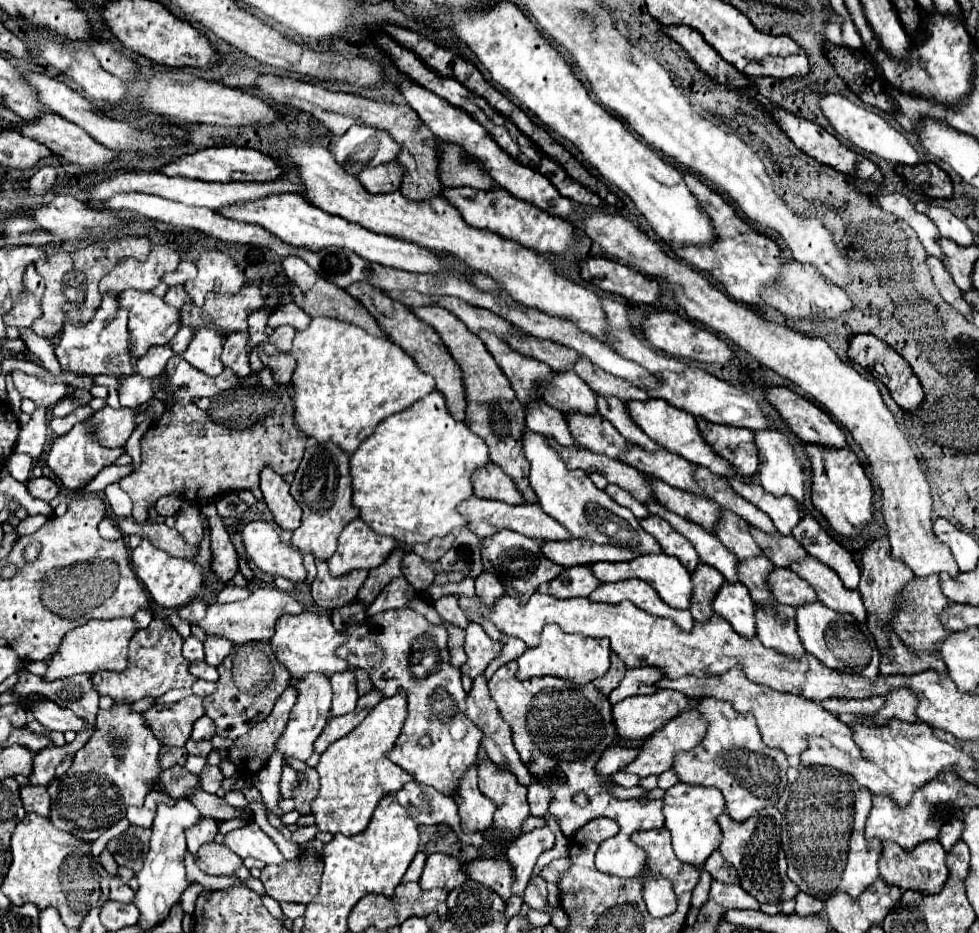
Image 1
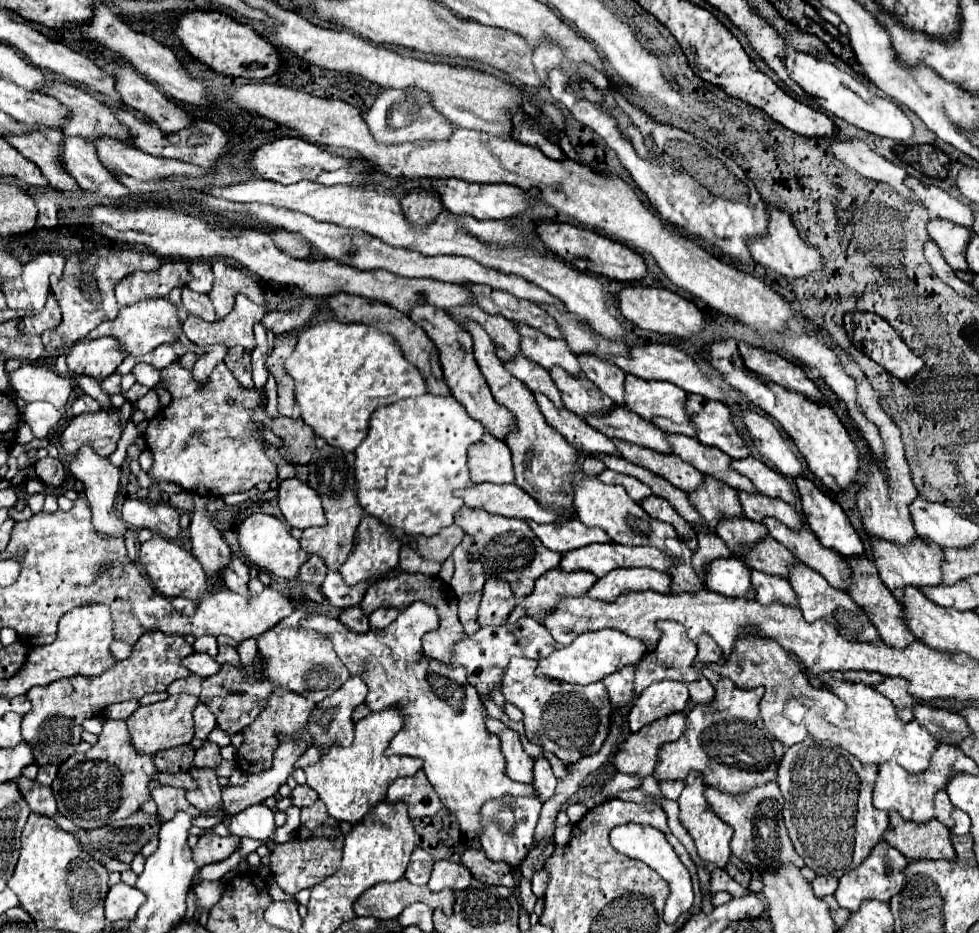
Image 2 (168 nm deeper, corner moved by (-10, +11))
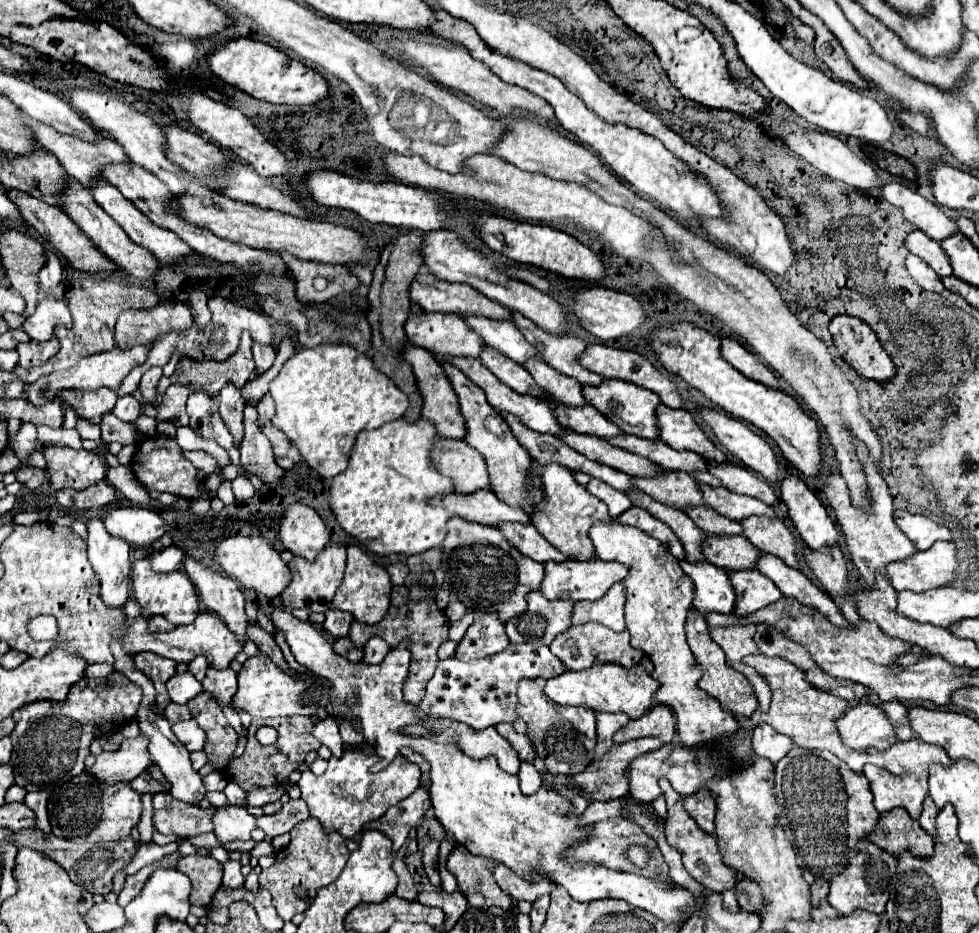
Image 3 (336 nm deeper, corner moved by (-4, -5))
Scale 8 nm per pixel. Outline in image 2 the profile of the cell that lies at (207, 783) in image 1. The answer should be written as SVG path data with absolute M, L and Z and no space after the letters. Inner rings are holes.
M204 742L204 746L200 750L196 750L196 758L194 758L194 764L202 766L202 768L210 768L210 770L216 770L222 762L222 756L220 756L220 746L218 744L212 744L212 742Z

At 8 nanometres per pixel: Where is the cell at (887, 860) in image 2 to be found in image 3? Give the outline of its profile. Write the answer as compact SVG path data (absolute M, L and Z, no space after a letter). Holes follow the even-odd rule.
M860 840L856 856L830 882L830 892L828 892L830 906L834 906L842 916L848 916L850 912L854 912L858 908L874 912L874 914L882 914L884 906L888 902L888 896L890 896L888 882L894 876L894 870L896 868L894 868L894 856L892 854L888 854L886 850L878 848L876 844L872 844L868 840Z

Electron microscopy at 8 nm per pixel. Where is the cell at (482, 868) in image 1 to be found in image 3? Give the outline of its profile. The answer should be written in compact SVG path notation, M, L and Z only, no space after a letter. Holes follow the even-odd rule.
M457 844L450 852L446 862L446 868L456 876L460 892L468 898L470 906L474 908L504 908L508 910L512 904L512 898L502 892L492 876L494 864L486 858L472 856L464 846Z

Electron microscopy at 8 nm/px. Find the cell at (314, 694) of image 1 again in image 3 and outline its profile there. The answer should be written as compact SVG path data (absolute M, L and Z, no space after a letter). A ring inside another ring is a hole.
M154 794L154 828L160 834L174 834L178 838L192 838L214 830L212 812L216 808L198 808L174 800L170 794Z

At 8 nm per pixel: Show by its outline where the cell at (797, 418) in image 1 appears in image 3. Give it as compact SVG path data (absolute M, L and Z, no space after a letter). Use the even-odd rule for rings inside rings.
M722 338L722 358L732 364L738 372L742 372L744 376L748 376L750 380L762 382L764 386L772 386L778 388L778 380L774 376L774 372L752 352L748 352L740 342L732 340L732 338Z

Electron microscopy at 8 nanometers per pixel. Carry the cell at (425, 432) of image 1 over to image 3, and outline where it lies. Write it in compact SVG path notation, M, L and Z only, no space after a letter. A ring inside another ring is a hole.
M402 418L378 430L362 430L356 436L348 468L334 476L330 484L330 508L340 528L368 552L376 556L414 556L438 548L446 538L450 514L428 502L428 498L452 490L452 482L432 466L430 446L434 438L430 422L408 424Z

